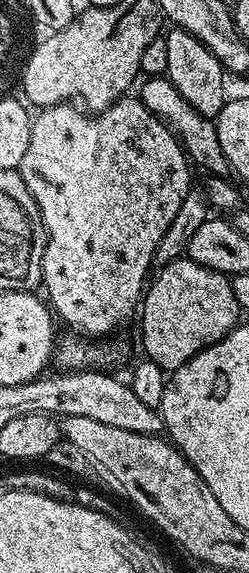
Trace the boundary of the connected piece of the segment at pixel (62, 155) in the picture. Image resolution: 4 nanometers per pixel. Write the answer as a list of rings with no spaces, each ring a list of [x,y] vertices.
[[[136,96],[119,98],[113,106],[107,106],[106,109],[93,114],[85,112],[79,105],[59,102],[57,106],[43,107],[33,117],[30,145],[26,148],[26,156],[22,156],[22,164],[18,172],[22,176],[26,188],[30,188],[30,196],[34,196],[34,200],[38,204],[44,231],[48,234],[42,256],[40,280],[42,290],[45,290],[43,293],[46,295],[46,301],[59,321],[61,318],[68,328],[76,332],[83,332],[88,336],[108,336],[111,335],[108,334],[111,330],[118,329],[131,314],[133,317],[137,313],[138,303],[141,301],[146,283],[150,278],[150,271],[154,266],[158,244],[162,240],[162,236],[166,236],[170,224],[174,221],[174,215],[178,213],[182,200],[186,200],[189,189],[193,185],[192,174],[188,168],[190,169],[189,157],[185,153],[185,148],[181,146],[180,139],[159,115],[144,106],[140,98]]]

